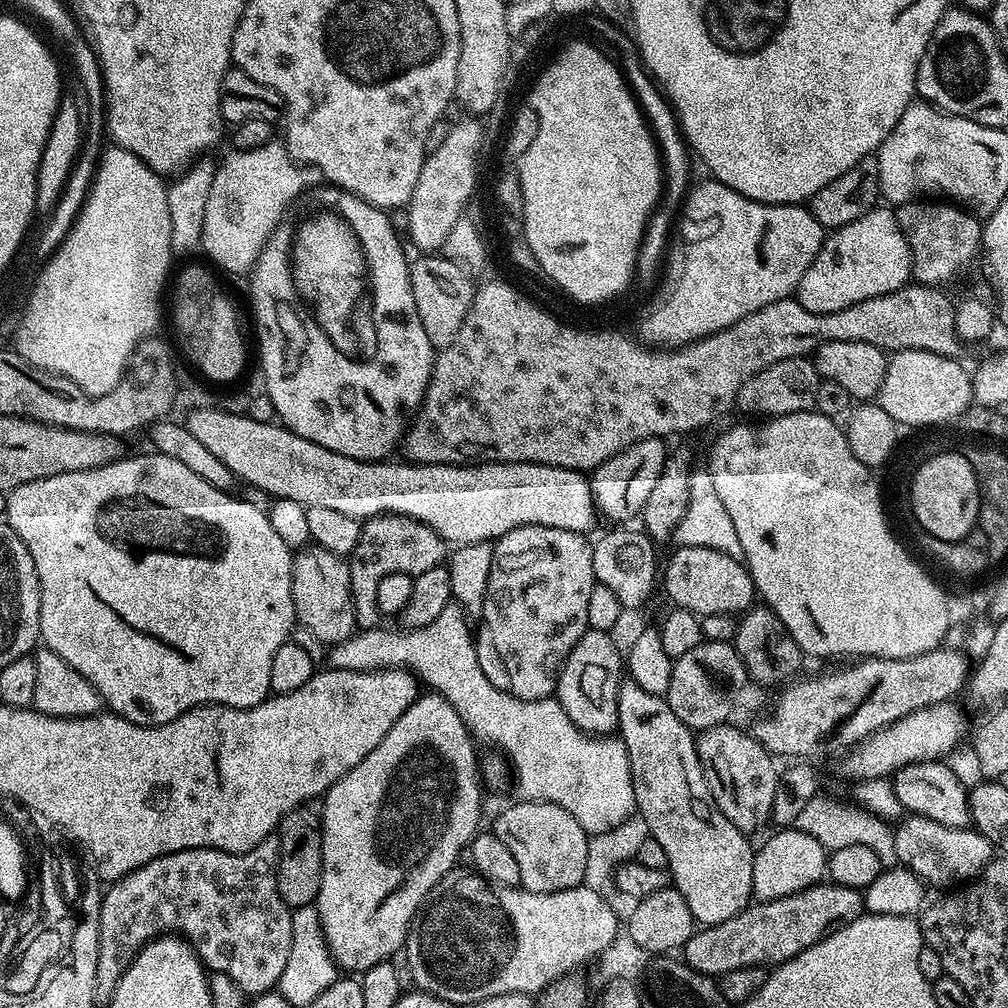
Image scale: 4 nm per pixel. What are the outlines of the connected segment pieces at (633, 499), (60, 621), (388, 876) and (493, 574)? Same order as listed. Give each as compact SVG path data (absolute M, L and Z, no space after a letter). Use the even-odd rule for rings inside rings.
M661 437L645 438L626 446L614 458L607 460L602 466L592 469L590 483L592 496L596 499L599 515L608 520L632 520L643 513L646 502L658 486L658 478L662 474L664 464L670 455L670 448Z
M159 454L151 455L125 455L123 458L115 460L113 464L107 464L94 470L58 474L50 478L26 482L12 492L7 493L6 496L6 500L8 500L6 522L16 531L18 538L22 538L22 542L26 542L26 550L30 550L30 558L34 558L34 566L38 574L38 582L40 583L40 640L43 647L54 650L54 654L58 654L58 658L62 658L62 662L66 662L74 670L78 670L78 674L82 674L82 678L86 678L86 682L90 682L90 686L94 686L94 690L99 694L101 701L107 707L108 704L112 707L109 709L115 715L126 718L135 724L144 724L148 728L155 724L170 722L174 718L186 714L191 708L198 708L206 704L222 704L226 708L253 708L261 704L263 700L268 699L272 692L270 665L274 663L274 654L277 653L278 646L289 643L292 630L298 624L296 611L294 610L294 598L292 597L292 557L294 552L293 549L286 546L286 542L282 542L282 538L278 538L278 530L274 530L267 511L263 507L251 505L250 502L246 502L239 495L229 494L225 489L210 486L210 482L202 482L202 478L198 478L198 474L194 474L194 470L182 466L182 462L178 462L174 458Z
M435 690L427 694L429 696L417 695L414 703L402 714L402 718L398 718L398 722L394 722L394 726L386 730L386 738L382 738L382 742L378 742L378 746L374 746L374 750L370 750L370 754L366 754L366 758L362 758L358 766L354 766L354 770L342 774L342 778L338 778L338 782L334 782L334 786L330 786L330 790L322 797L324 806L324 816L320 820L322 886L316 895L315 906L322 922L322 934L328 943L330 954L336 960L337 969L344 971L345 968L348 971L345 973L348 974L362 974L370 970L370 966L391 961L392 955L403 949L404 939L408 936L412 919L420 911L421 904L427 900L430 890L434 890L434 886L447 872L457 867L459 860L456 859L459 858L460 851L463 848L465 851L471 845L472 840L482 828L480 825L481 761L478 756L476 760L477 745L474 743L474 737L462 722L458 710L454 710L454 706L450 706L450 702L444 696Z
M522 526L507 532L505 536L492 544L494 558L490 562L490 582L486 582L486 598L484 599L484 615L482 623L488 627L488 636L492 639L492 644L496 647L496 652L500 655L500 660L504 663L504 672L508 675L507 691L512 695L522 698L523 700L547 700L556 691L556 680L560 676L562 666L574 650L578 638L589 631L588 619L586 618L586 602L590 602L590 590L594 590L597 584L596 575L594 574L594 558L592 557L592 544L587 535L571 532L570 530L558 530L550 526Z

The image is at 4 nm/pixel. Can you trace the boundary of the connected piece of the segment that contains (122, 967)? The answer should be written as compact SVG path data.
M269 838L248 852L223 852L217 848L187 848L166 854L115 881L100 903L97 1001L107 1002L122 974L151 940L165 934L179 934L187 940L209 973L221 972L232 978L247 997L273 991L282 978L290 954L292 909L278 894L276 859L279 839Z

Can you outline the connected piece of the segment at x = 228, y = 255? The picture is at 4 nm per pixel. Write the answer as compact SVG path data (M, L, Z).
M280 142L258 146L258 150L229 153L224 161L216 164L214 186L210 186L206 218L202 220L200 248L222 271L247 277L270 234L306 190L321 183L322 177L316 169L297 164Z

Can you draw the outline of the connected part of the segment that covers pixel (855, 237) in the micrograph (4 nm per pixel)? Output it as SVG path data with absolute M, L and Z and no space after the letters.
M877 206L862 214L862 218L854 218L854 222L825 235L814 262L802 274L794 299L814 314L830 314L834 310L846 310L854 302L903 288L911 274L910 246L898 226L896 213L891 207Z

